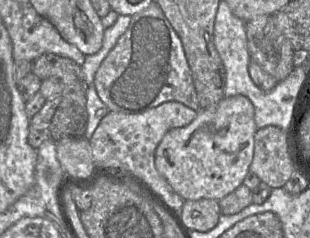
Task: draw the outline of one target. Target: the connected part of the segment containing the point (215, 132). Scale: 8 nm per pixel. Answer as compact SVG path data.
M243 95L224 97L214 106L198 110L190 124L165 133L155 150L155 167L184 200L207 198L219 201L243 184L253 159L256 130L252 102Z

